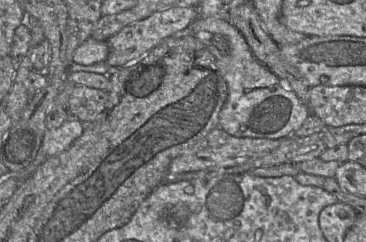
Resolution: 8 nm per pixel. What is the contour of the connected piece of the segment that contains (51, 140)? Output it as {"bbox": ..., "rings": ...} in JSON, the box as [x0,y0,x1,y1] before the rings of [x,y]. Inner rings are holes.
{"bbox":[39,117,84,157],"rings":[[[70,117],[59,128],[46,129],[39,152],[46,157],[62,153],[82,135],[84,126],[80,120]]]}

